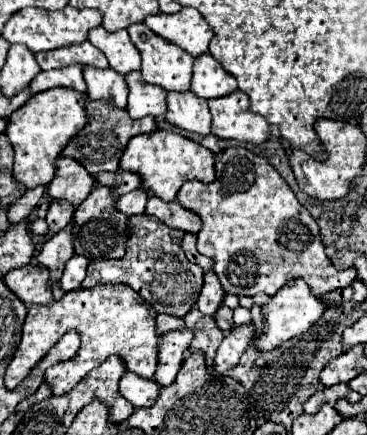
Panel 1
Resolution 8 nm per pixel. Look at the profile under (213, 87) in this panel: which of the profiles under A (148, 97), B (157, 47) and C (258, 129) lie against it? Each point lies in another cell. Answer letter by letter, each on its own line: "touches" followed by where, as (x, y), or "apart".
A: apart
B: touches (191, 74)
C: touches (222, 95)

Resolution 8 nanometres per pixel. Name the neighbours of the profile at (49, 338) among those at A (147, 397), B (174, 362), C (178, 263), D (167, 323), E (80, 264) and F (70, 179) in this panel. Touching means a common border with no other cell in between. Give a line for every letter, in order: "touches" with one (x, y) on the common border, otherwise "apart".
A: touches (139, 374)
B: touches (157, 356)
C: touches (129, 287)
D: touches (156, 325)
E: touches (72, 289)
F: apart

